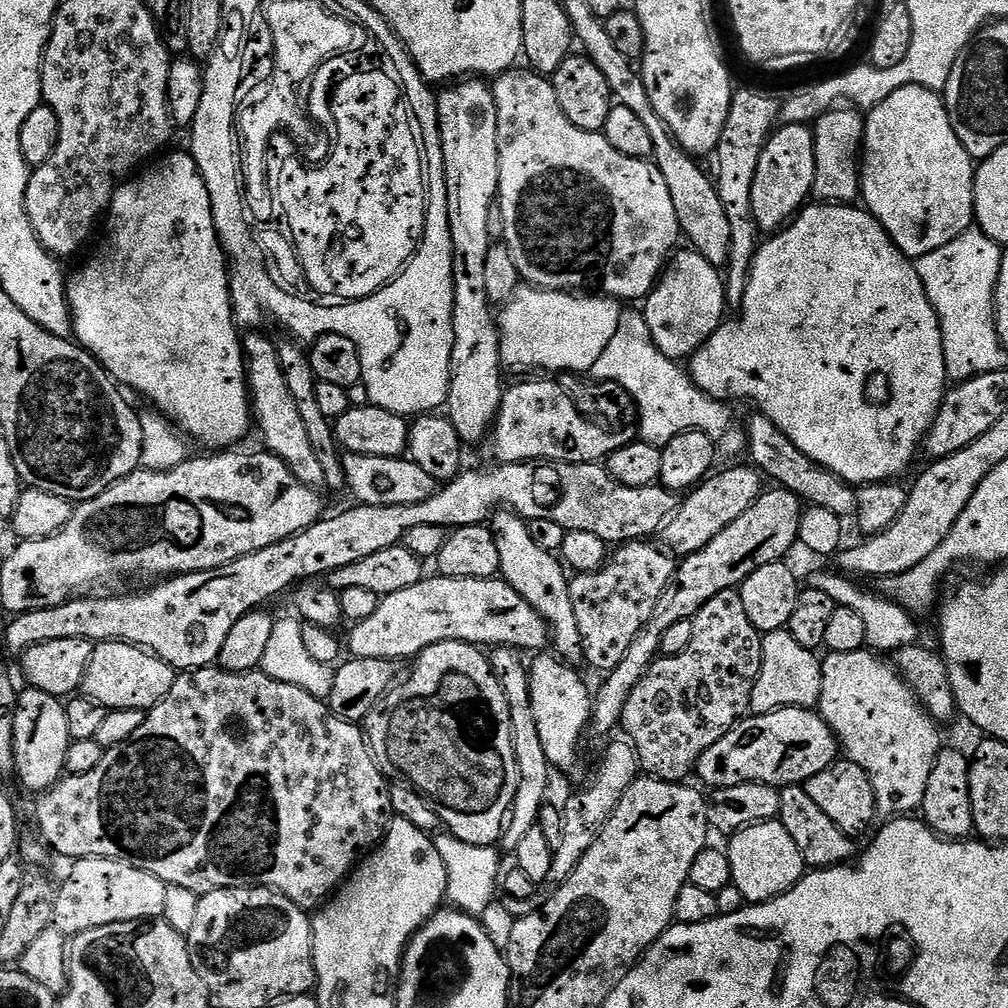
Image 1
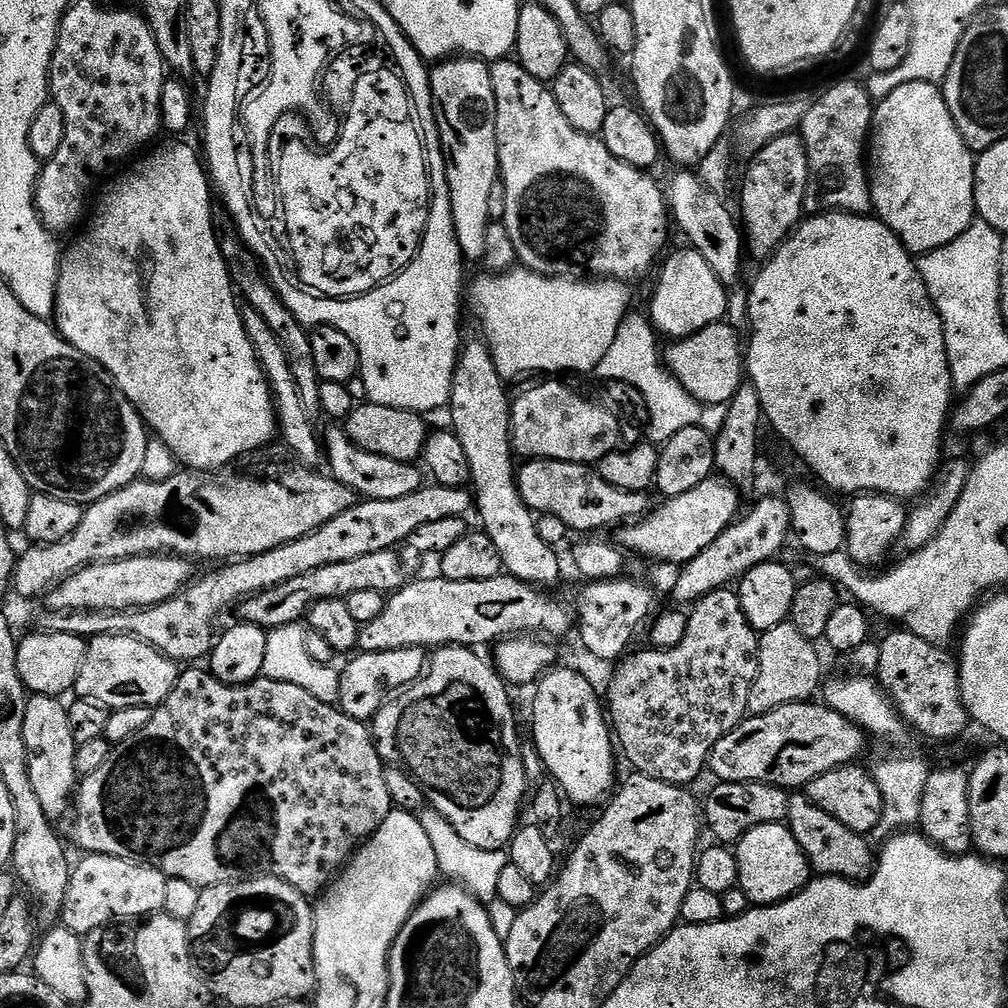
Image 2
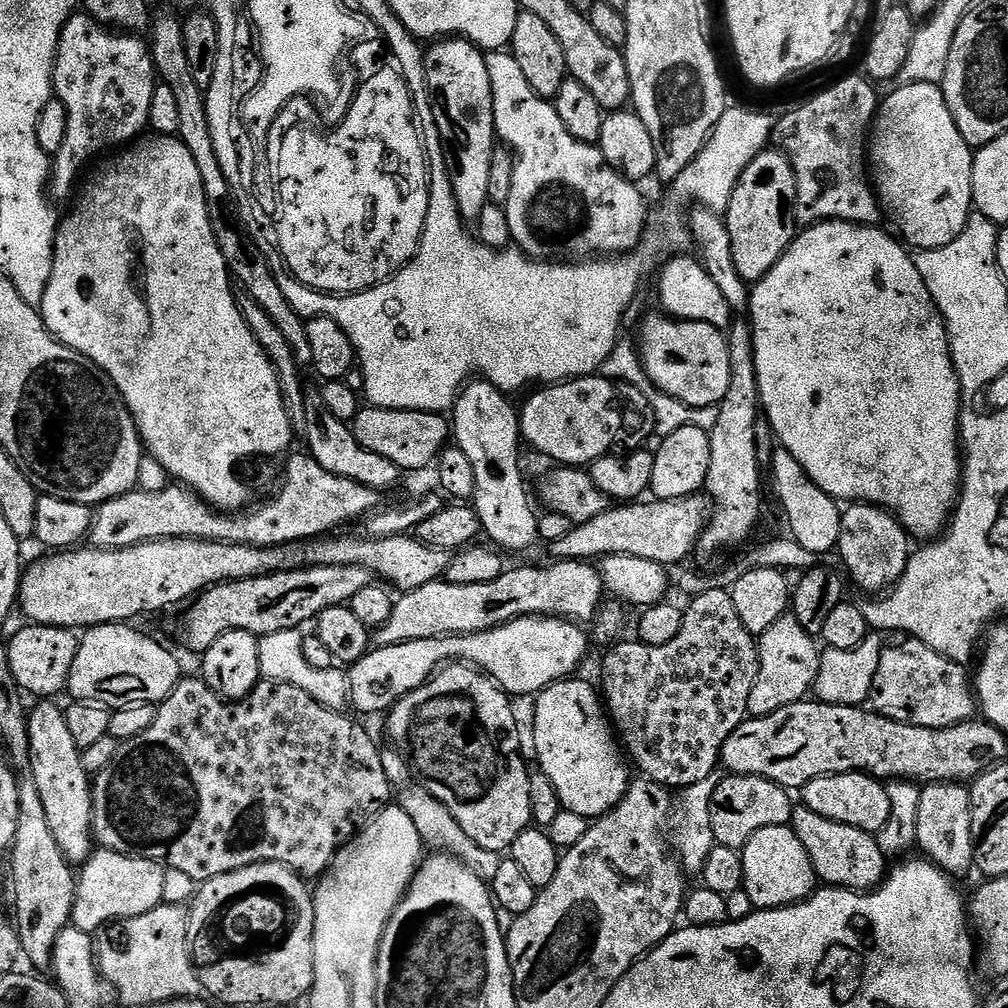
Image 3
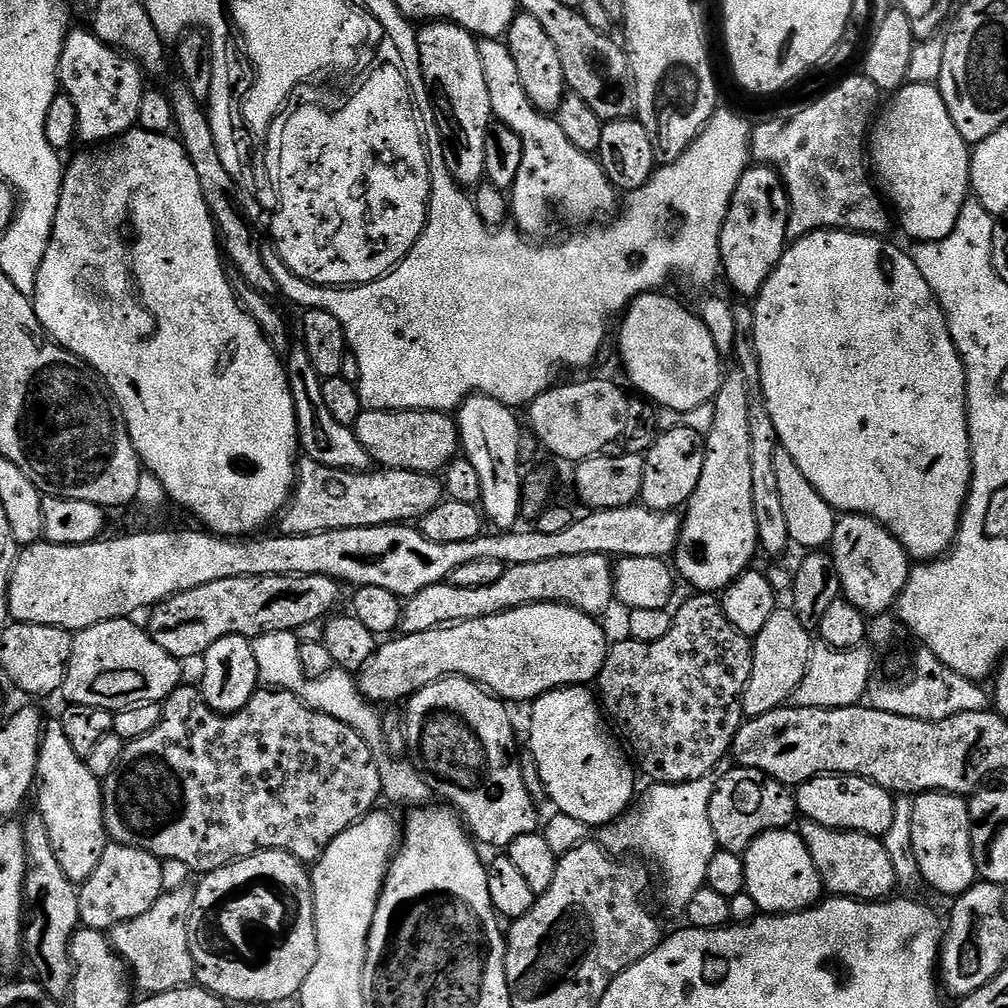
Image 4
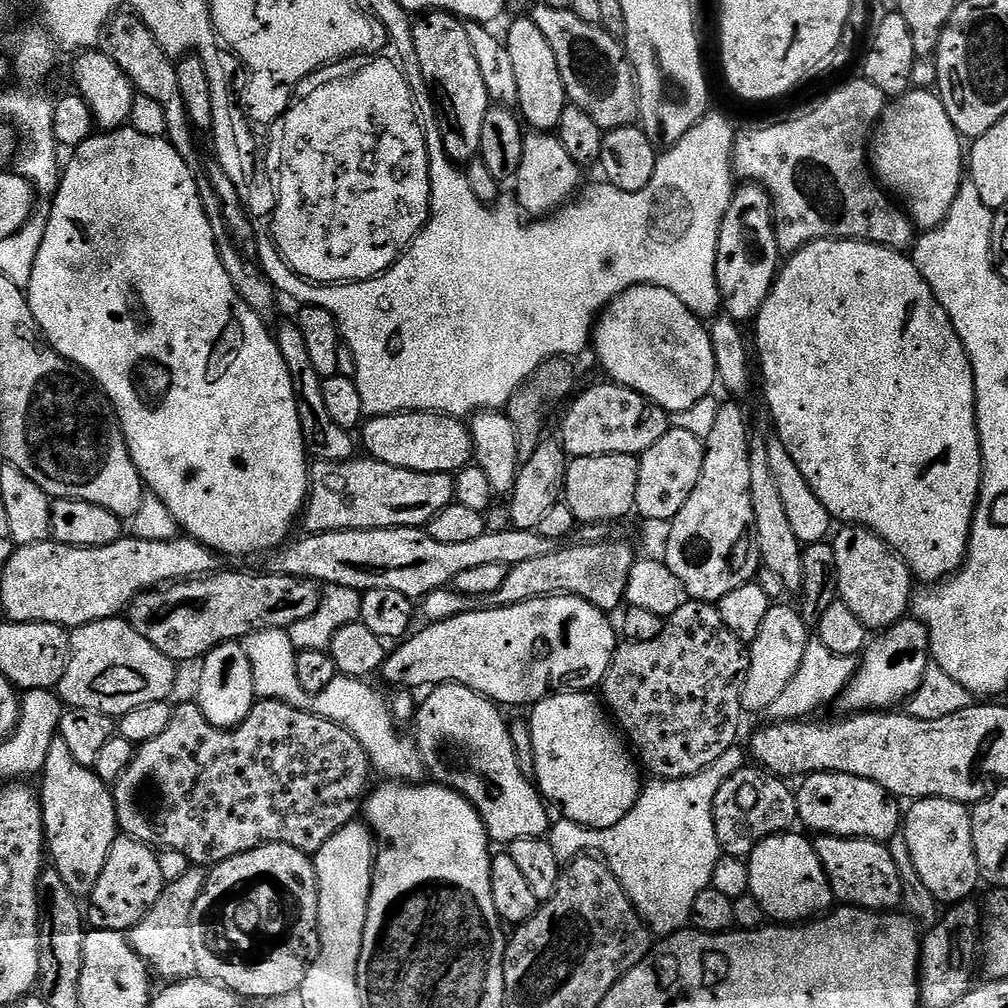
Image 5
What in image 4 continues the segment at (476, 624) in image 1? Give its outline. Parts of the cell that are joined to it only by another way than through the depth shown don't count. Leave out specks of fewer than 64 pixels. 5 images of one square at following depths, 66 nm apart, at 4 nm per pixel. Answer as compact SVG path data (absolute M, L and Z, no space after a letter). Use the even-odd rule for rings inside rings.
M574 554L574 558L550 558L550 562L526 562L505 567L502 578L490 586L478 586L474 590L462 590L447 582L435 584L418 594L407 597L400 628L407 634L422 634L426 630L443 628L445 624L461 624L463 620L486 618L494 614L509 612L527 604L568 604L571 608L582 610L588 616L603 617L603 612L614 604L616 577L611 559L602 554Z

